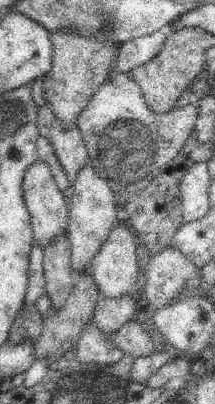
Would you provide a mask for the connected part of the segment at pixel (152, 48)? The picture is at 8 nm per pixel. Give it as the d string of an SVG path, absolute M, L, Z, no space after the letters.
M166 29L124 42L118 52L115 72L128 73L157 56L169 38Z

